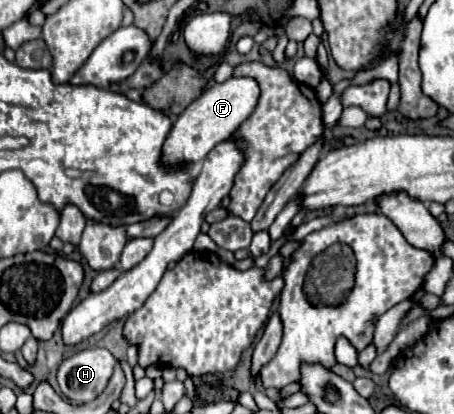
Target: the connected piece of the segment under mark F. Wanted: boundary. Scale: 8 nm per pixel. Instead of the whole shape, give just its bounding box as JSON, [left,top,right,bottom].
[163,76,259,164]

